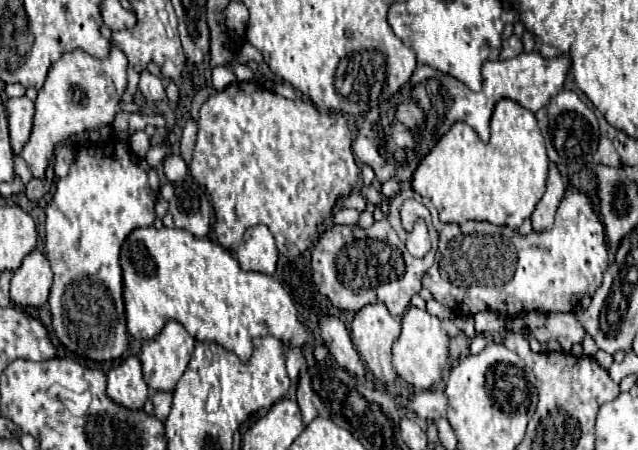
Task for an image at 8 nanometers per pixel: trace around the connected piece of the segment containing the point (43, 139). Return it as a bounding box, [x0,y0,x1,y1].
[21,41,127,179]

